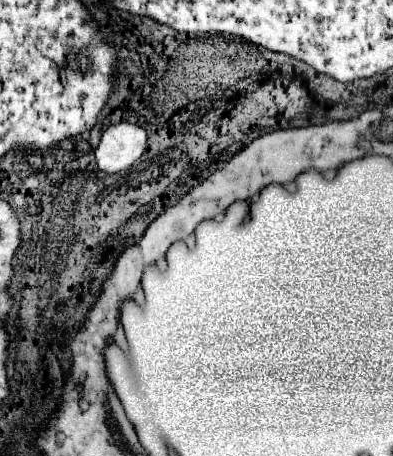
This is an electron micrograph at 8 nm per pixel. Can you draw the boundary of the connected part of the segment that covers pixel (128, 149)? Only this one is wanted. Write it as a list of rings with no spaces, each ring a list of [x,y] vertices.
[[[119,123],[111,125],[95,151],[97,165],[105,173],[121,173],[131,167],[147,149],[147,131],[145,127]]]

